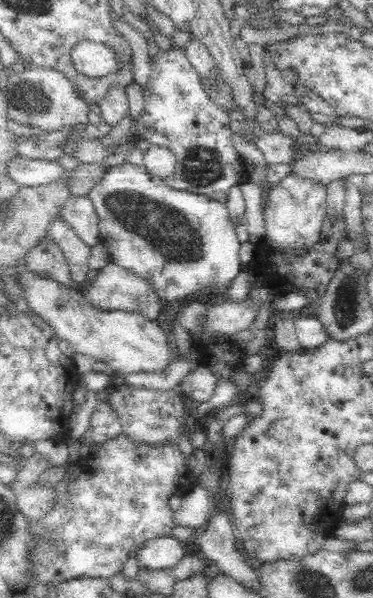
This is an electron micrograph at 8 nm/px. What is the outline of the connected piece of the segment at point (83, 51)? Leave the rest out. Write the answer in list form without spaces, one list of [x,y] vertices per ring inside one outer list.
[[[80,43],[71,52],[71,61],[77,72],[86,79],[98,79],[112,72],[112,51],[100,44]]]

